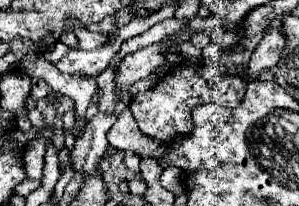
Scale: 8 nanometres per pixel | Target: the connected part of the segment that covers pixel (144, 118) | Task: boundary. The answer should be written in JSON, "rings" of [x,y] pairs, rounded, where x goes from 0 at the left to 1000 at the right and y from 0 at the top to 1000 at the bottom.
{"rings":[[[595,316],[575,335],[575,364],[555,374],[522,422],[462,451],[435,510],[441,558],[462,587],[462,617],[482,655],[535,684],[569,694],[582,665],[622,665],[642,646],[642,529],[682,500],[729,500],[742,519],[789,519],[823,442],[816,374],[742,374],[729,393],[689,393],[635,325]]]}

